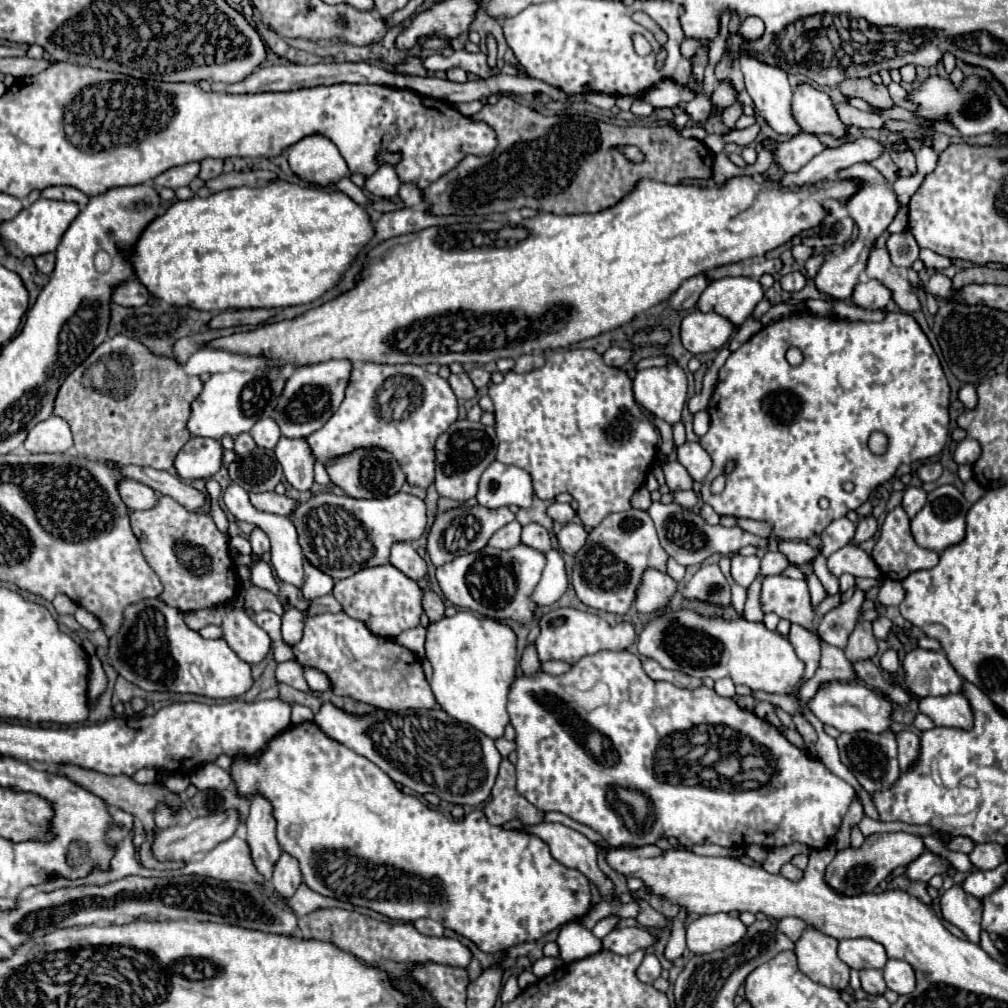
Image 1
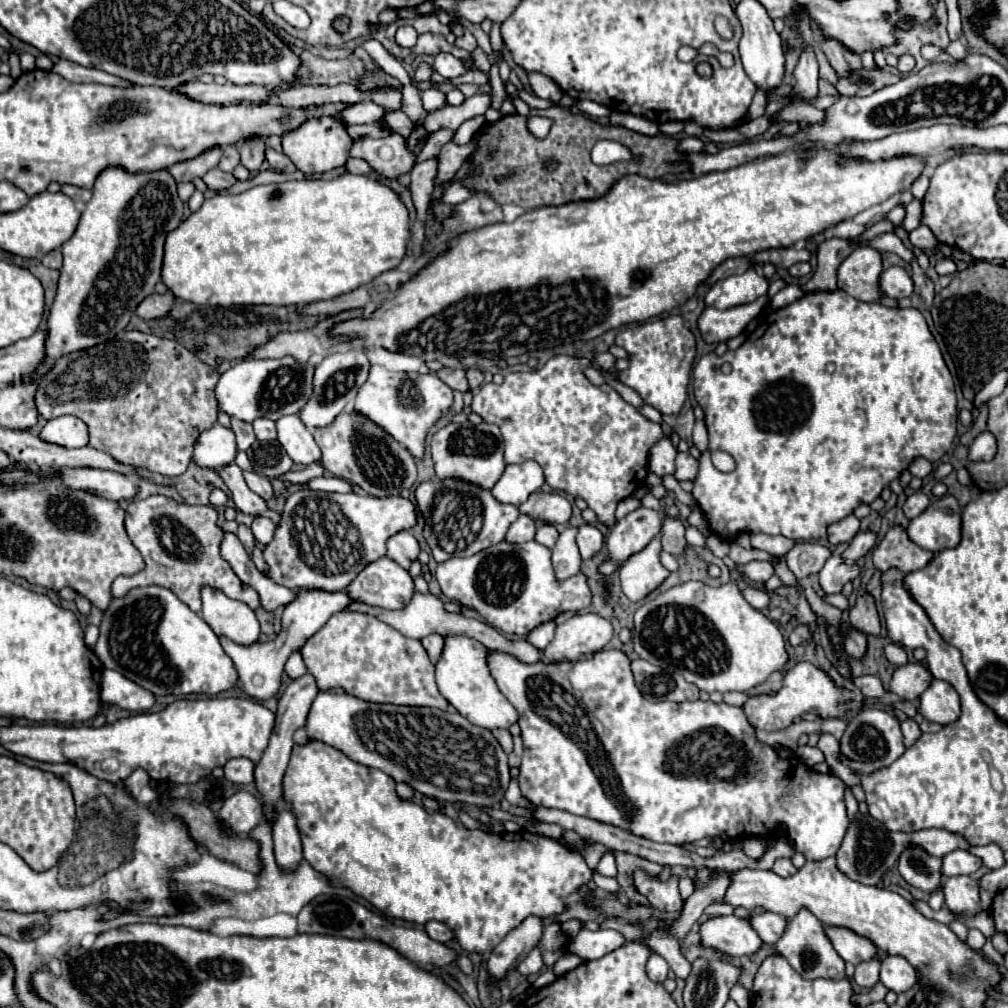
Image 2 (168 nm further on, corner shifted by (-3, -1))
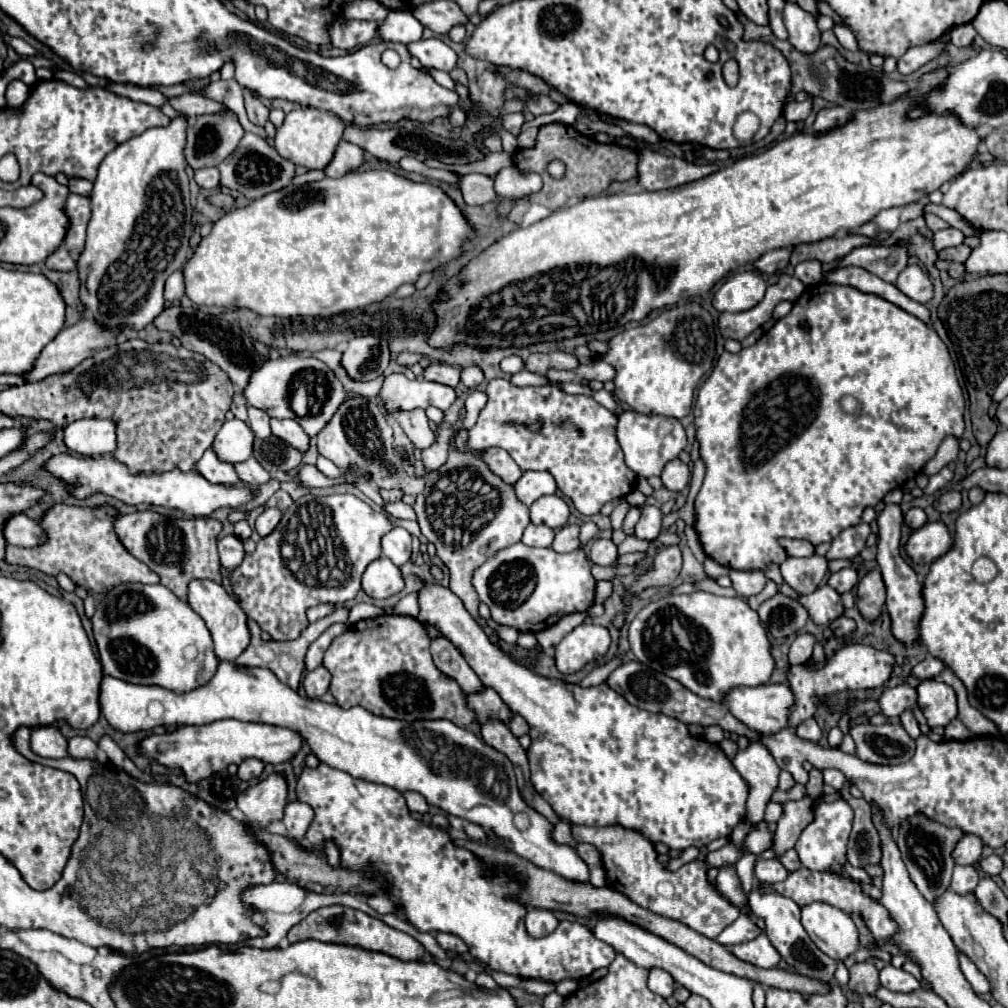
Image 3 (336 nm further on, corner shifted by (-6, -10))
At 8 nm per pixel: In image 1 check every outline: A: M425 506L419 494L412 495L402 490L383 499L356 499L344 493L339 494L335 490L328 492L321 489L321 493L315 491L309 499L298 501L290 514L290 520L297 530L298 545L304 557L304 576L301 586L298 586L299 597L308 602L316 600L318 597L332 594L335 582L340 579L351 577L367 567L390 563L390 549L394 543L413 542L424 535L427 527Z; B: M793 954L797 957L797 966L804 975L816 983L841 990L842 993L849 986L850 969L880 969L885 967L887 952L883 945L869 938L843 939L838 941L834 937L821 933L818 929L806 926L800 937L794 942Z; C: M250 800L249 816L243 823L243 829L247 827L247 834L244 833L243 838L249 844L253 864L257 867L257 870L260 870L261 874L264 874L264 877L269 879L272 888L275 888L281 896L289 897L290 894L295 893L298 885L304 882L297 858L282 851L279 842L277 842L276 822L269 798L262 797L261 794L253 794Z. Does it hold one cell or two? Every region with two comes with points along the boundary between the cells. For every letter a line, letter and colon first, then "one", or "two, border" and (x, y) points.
A: two, border (304, 560), (306, 559), (314, 567), (327, 574), (334, 582)
B: two, border (838, 941), (836, 953), (850, 968)
C: two, border (281, 850), (274, 865), (269, 879)

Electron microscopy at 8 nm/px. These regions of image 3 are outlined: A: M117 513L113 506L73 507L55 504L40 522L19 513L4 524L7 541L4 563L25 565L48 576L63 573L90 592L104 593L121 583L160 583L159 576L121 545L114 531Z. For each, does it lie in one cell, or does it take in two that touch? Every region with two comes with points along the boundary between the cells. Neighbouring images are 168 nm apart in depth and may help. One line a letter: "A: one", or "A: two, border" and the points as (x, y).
A: two, border (40, 522), (39, 525), (47, 538), (43, 544), (32, 547), (7, 544)

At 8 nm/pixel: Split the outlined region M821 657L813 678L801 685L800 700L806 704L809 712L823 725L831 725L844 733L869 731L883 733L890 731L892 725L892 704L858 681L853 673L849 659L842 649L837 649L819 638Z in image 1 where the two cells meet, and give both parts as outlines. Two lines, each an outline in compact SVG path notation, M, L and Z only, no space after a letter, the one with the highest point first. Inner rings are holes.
M819 638L819 643L821 646L821 657L817 671L811 680L801 685L800 689L800 700L804 703L808 698L814 697L819 684L832 680L843 682L858 681L858 677L853 673L844 650L829 645L821 638Z
M832 680L819 684L814 697L808 698L805 704L809 712L821 724L831 725L839 732L869 731L871 733L883 733L892 728L892 704L884 698L882 693L876 693L874 689L868 688L860 681Z

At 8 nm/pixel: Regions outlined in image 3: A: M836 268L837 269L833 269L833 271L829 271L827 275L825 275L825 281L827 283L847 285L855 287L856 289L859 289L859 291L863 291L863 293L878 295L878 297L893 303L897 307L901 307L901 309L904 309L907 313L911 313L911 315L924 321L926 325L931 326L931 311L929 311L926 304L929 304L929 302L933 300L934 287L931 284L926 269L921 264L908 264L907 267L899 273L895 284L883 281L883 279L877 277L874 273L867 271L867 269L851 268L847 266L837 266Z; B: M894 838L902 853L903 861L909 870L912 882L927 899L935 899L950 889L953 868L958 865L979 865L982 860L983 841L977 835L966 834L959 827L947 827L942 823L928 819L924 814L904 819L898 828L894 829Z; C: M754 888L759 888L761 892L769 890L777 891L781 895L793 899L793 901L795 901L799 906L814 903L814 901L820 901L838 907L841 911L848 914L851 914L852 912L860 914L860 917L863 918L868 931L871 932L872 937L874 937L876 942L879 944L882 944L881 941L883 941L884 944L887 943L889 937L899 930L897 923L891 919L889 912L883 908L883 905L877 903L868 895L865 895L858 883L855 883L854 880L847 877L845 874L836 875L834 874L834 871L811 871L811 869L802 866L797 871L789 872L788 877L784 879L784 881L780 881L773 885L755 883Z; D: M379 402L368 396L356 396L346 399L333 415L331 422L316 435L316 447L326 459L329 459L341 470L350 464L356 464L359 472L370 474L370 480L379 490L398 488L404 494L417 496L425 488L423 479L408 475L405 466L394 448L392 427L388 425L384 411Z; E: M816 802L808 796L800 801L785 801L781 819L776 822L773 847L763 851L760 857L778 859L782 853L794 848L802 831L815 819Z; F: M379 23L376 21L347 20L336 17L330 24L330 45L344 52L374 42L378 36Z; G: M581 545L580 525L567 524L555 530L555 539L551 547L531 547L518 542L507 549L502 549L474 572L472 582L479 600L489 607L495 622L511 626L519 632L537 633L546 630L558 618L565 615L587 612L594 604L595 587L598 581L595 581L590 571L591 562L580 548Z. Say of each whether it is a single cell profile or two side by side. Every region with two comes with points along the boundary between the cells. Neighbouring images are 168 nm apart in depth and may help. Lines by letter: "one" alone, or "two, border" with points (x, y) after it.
A: two, border (894, 285), (907, 296), (925, 304)
B: two, border (965, 833), (953, 849), (952, 859), (955, 864)
C: one
D: one
E: one
F: one
G: two, border (550, 547), (559, 552), (568, 552), (579, 548)

